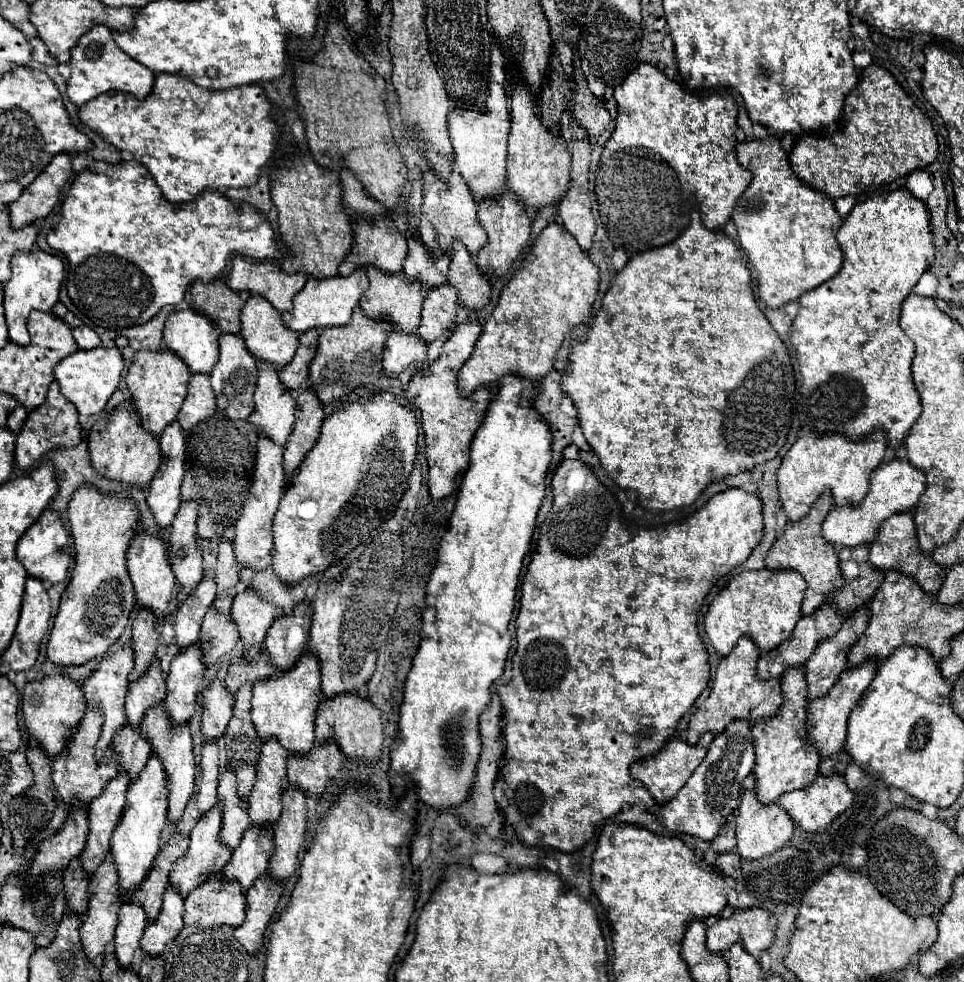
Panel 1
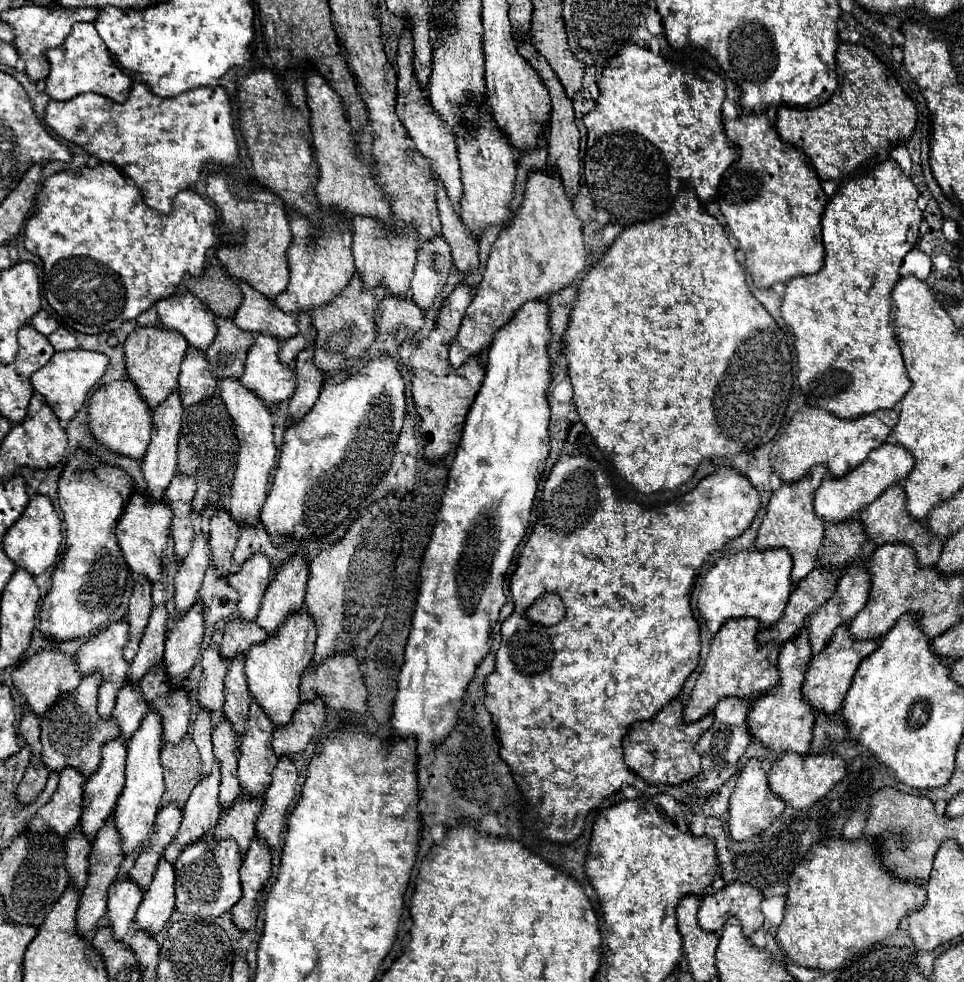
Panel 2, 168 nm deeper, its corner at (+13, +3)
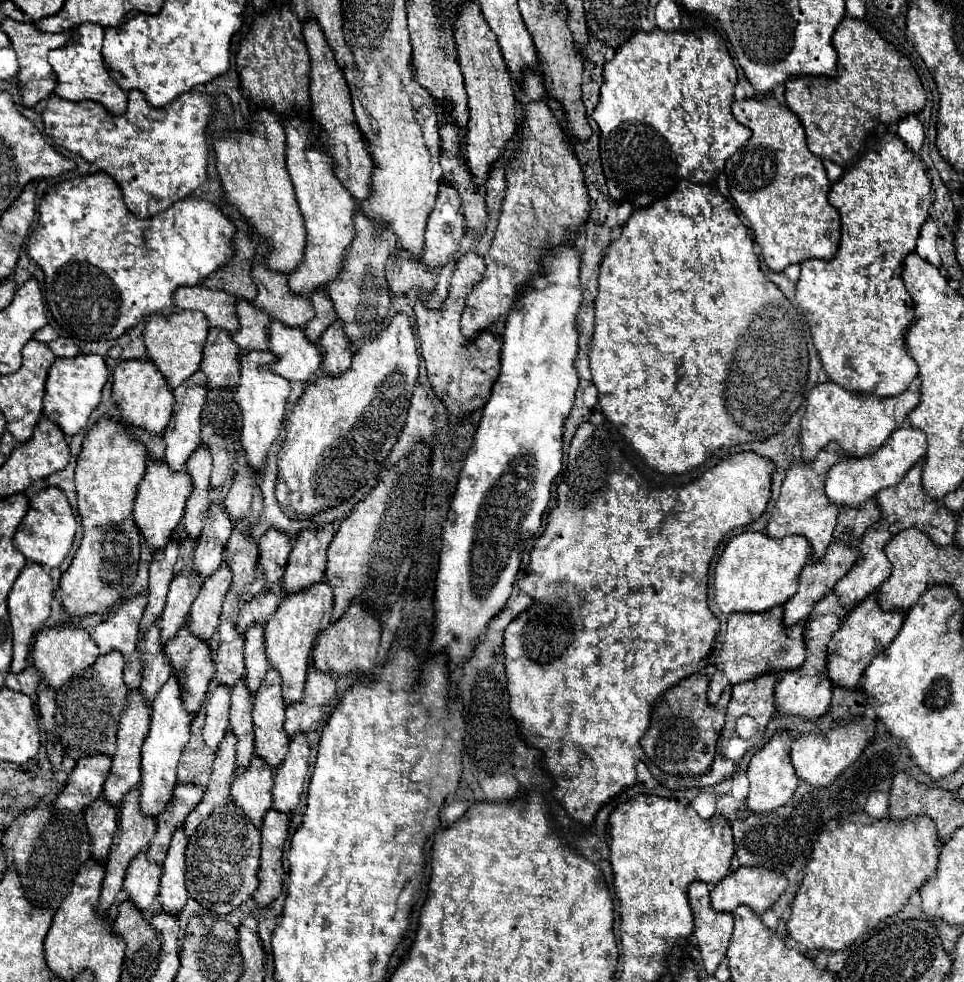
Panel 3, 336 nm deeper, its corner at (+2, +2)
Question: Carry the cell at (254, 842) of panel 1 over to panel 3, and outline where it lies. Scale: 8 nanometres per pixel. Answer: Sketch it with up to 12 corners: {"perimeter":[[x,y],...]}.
{"perimeter":[[252,757],[230,801],[254,827],[272,807],[272,769]]}

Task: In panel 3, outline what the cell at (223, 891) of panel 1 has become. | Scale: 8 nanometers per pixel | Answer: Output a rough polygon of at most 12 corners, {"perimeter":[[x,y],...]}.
{"perimeter":[[230,801],[186,849],[188,895],[226,915],[256,891],[260,831]]}

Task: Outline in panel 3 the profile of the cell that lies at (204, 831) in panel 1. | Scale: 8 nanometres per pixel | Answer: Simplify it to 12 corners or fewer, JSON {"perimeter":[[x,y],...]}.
{"perimeter":[[228,733],[216,753],[200,805],[184,821],[186,837],[228,803],[236,769],[236,737]]}

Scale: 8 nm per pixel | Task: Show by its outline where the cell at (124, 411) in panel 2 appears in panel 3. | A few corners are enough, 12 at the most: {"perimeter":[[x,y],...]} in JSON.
{"perimeter":[[148,361],[114,369],[112,399],[122,417],[162,435],[172,389]]}

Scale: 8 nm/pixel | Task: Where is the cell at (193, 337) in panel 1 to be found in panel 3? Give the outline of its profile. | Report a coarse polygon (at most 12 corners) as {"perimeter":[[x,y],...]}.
{"perimeter":[[202,285],[174,293],[174,305],[204,313],[236,333],[236,299]]}

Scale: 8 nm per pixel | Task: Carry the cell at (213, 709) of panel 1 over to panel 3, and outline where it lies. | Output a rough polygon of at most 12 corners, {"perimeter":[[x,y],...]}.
{"perimeter":[[220,623],[214,657],[218,685],[244,679],[244,637]]}

